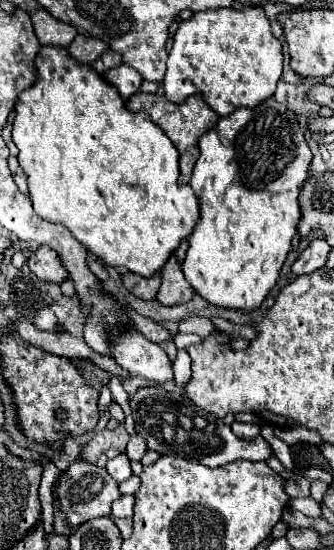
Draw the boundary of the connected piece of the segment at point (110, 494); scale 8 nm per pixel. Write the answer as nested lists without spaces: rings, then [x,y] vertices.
[[[85,460],[73,462],[67,468],[67,472],[63,472],[57,492],[59,492],[59,500],[61,500],[61,510],[67,514],[71,528],[77,528],[83,522],[97,518],[97,516],[109,516],[111,504],[123,496],[119,490],[119,484],[107,474],[105,468],[99,468]]]

